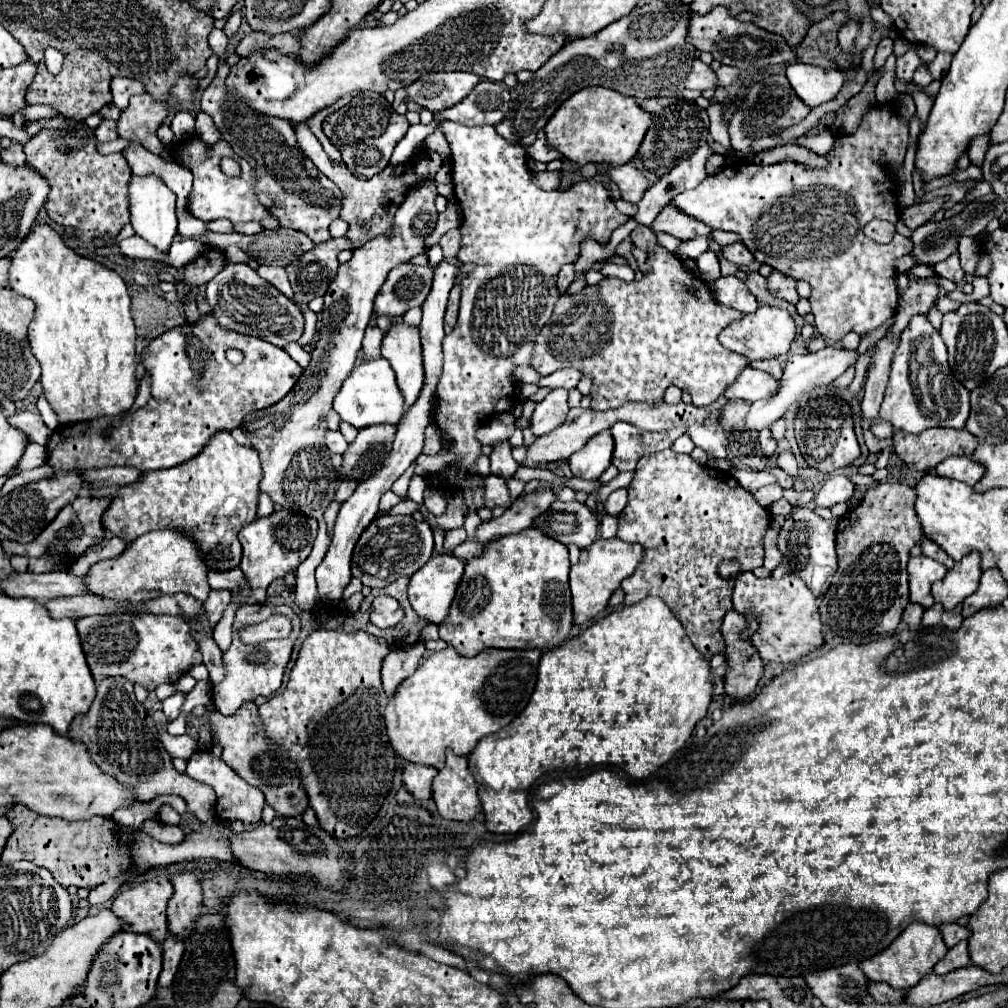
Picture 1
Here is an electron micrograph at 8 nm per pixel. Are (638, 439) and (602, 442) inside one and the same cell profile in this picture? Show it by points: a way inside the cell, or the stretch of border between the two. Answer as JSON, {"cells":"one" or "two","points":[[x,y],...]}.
{"cells":"two","points":[[610,429],[614,441],[614,449],[611,463]]}

